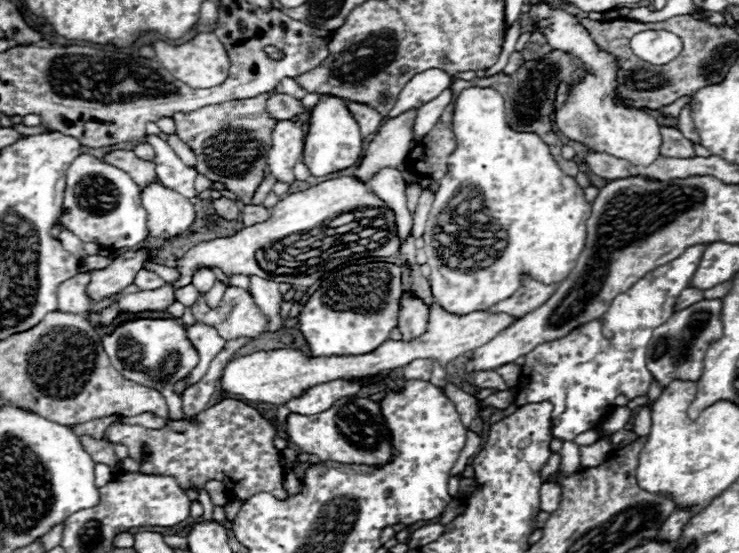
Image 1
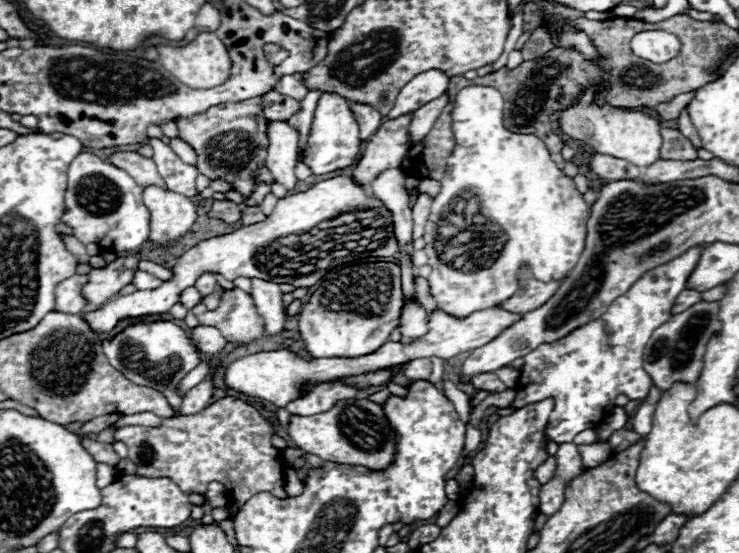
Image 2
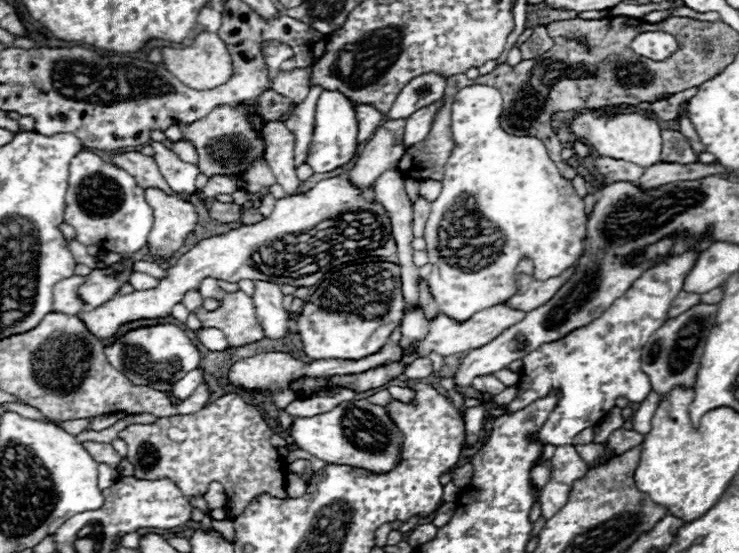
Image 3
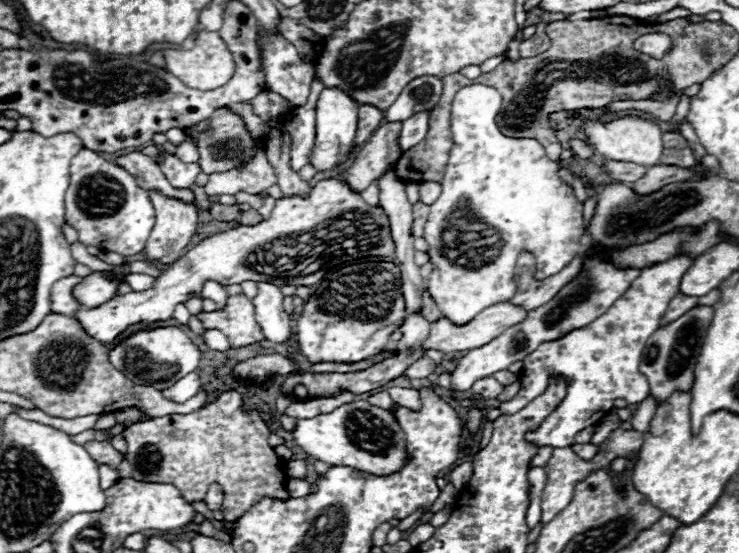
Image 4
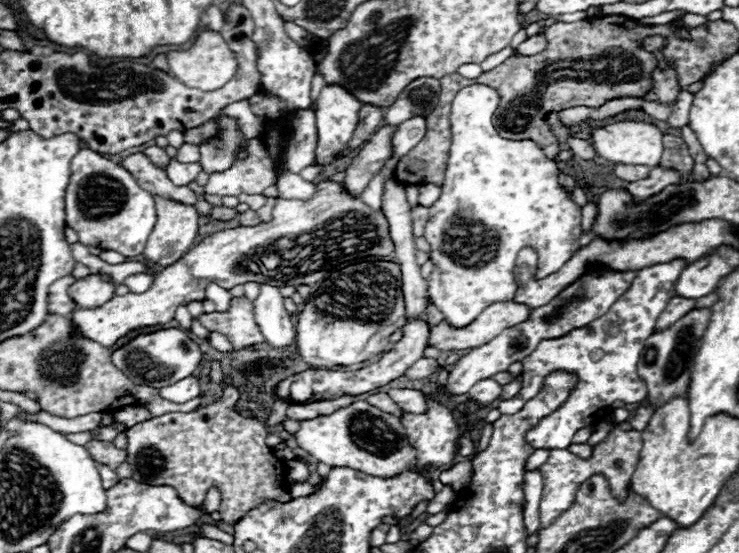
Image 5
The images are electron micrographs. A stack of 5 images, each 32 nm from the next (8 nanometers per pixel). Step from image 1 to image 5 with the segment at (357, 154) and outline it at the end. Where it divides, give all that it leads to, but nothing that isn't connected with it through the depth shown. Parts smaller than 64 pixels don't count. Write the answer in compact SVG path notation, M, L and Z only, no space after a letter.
M338 84L324 86L316 100L316 128L318 148L316 164L328 166L336 152L340 152L352 138L358 124L362 102Z

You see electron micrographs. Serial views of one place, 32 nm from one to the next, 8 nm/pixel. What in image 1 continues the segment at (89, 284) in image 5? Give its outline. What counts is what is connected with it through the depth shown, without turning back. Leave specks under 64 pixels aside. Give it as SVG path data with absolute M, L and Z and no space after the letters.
M146 250L136 252L124 252L118 256L110 266L104 270L92 270L90 284L86 286L86 294L92 302L100 302L104 298L110 298L124 290L128 284L134 282L134 276L138 270L142 270L142 264L148 260Z

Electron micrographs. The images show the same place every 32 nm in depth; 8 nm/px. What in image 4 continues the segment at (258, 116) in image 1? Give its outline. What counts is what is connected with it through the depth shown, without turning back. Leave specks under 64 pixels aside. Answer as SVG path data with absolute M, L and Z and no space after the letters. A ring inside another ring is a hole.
M226 108L216 110L216 114L208 122L200 122L200 126L188 128L200 142L196 142L200 152L200 166L204 170L216 164L216 172L226 172L236 168L240 162L252 158L252 138L244 130L240 116L230 114ZM206 128L212 128L204 134Z

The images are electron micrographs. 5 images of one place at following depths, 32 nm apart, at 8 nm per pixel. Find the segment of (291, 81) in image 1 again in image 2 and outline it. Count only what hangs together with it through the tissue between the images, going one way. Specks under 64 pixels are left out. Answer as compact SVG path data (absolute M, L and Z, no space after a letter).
M306 72L282 76L282 78L276 82L274 90L280 92L280 94L284 94L284 96L290 96L290 98L302 102L304 96L308 94L308 88L306 88L306 84L304 84L304 74L306 74Z

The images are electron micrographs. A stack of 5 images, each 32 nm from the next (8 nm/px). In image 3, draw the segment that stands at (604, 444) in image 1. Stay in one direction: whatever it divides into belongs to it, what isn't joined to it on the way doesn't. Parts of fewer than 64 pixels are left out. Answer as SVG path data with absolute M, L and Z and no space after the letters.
M582 444L582 446L576 446L576 452L582 456L582 460L584 462L594 462L598 456L602 456L602 454L606 454L606 448L602 446L602 444Z

